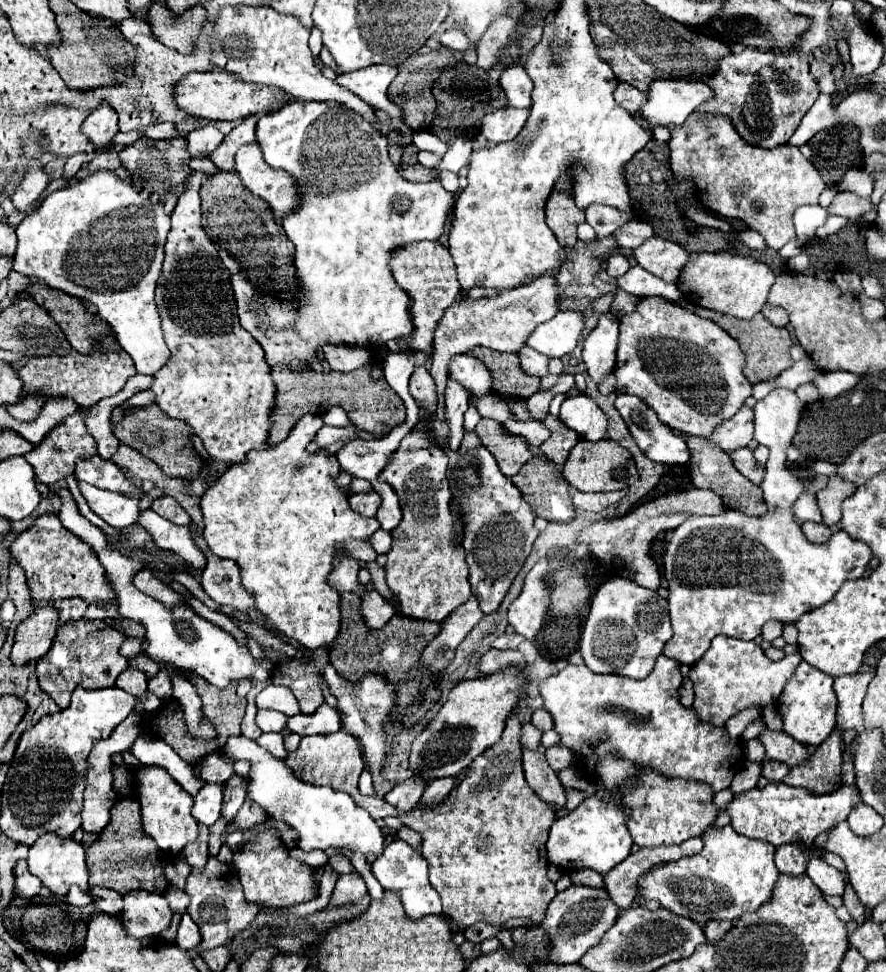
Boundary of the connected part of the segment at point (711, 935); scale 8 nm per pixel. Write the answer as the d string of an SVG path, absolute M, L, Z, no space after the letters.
M711 919L711 921L707 921L707 923L703 925L703 933L705 933L705 937L707 937L709 941L715 943L721 935L725 935L725 931L729 931L731 925L733 925L733 923L727 921L727 919Z

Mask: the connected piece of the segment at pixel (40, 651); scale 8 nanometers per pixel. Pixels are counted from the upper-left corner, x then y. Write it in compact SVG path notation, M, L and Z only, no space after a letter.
M53 605L37 607L15 629L15 645L11 659L17 665L39 661L51 647L55 631L59 627L59 611Z

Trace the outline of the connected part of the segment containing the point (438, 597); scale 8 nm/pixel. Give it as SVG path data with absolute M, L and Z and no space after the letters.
M425 367L413 371L409 379L409 393L421 409L419 423L401 439L399 449L379 473L379 481L389 483L395 489L403 511L403 521L391 531L393 545L387 553L385 571L387 585L397 597L403 615L441 623L455 607L463 605L471 597L467 581L469 567L465 563L463 547L453 545L447 453L437 441L433 441L429 429L429 419L437 413L437 385Z

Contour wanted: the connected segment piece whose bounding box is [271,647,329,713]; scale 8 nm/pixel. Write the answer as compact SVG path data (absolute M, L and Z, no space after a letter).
M299 649L307 661L293 657L289 663L277 663L271 673L273 685L285 685L299 701L301 713L313 713L323 705L323 669L329 665L329 649Z

